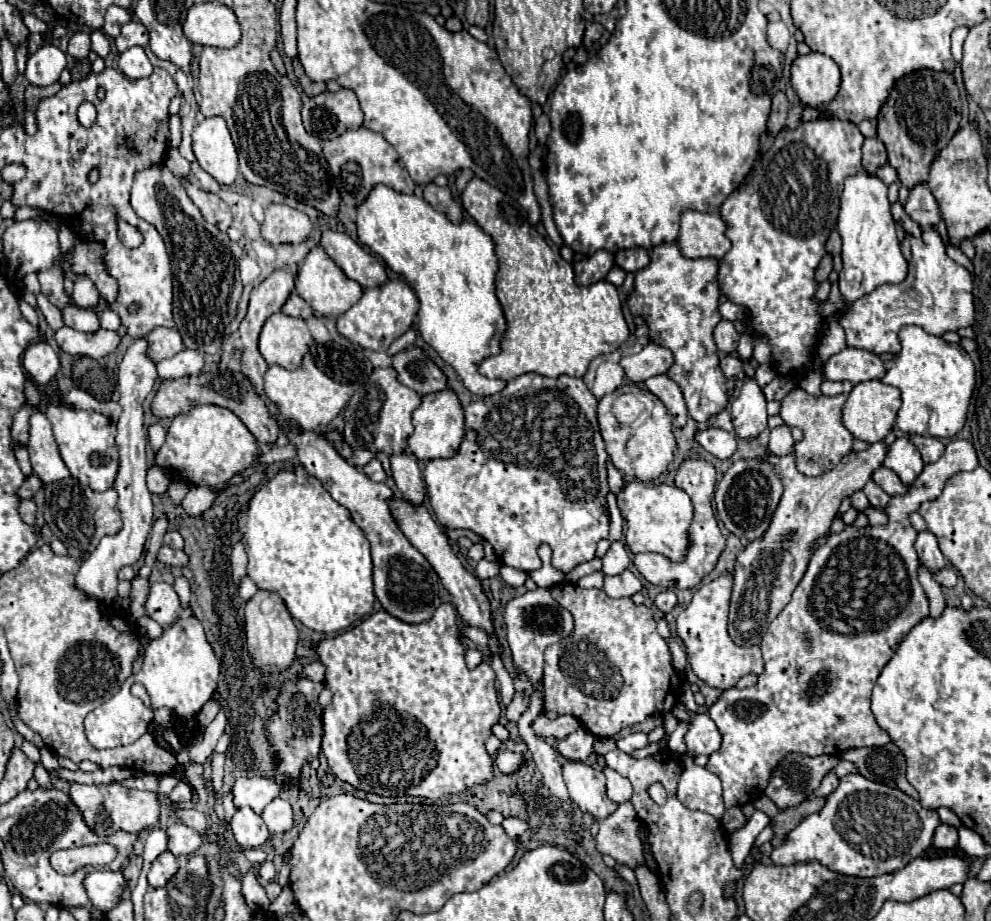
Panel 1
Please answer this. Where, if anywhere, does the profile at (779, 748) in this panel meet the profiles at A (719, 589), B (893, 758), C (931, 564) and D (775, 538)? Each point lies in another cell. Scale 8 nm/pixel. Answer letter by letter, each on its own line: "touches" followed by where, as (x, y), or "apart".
A: touches (763, 660)
B: touches (865, 746)
C: touches (915, 549)
D: touches (790, 599)

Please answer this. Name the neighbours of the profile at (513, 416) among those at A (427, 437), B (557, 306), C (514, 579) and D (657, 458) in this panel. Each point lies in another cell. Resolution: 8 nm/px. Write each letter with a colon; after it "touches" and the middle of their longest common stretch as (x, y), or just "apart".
A: touches (461, 440)
B: touches (545, 375)
C: touches (513, 567)
D: touches (600, 431)

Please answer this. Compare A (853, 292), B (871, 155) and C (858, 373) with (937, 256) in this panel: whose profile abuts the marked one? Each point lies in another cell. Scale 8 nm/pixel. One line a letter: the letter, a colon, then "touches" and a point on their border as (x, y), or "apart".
A: touches (886, 283)
B: apart
C: touches (863, 349)

